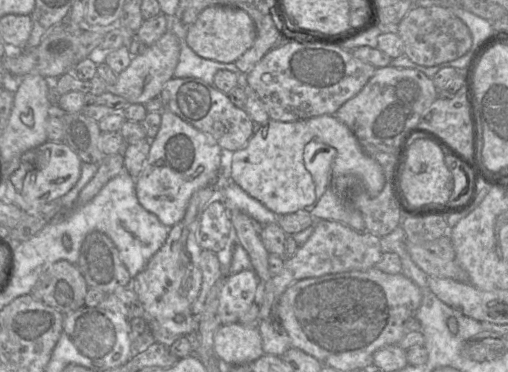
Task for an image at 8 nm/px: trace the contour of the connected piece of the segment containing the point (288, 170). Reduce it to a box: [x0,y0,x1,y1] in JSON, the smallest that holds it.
[230,115,385,231]

